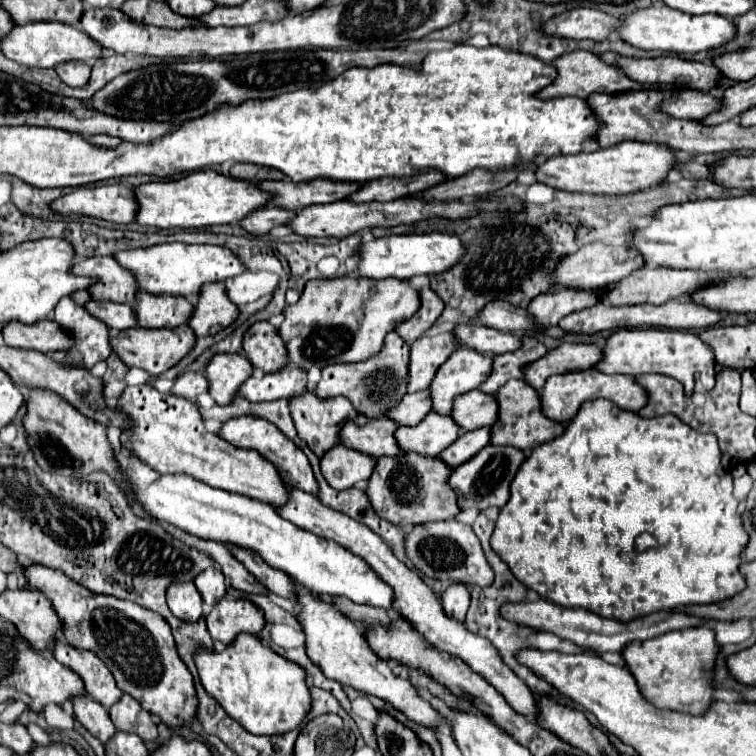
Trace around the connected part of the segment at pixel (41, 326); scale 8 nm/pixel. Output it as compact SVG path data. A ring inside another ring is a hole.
M44 319L34 325L24 325L18 321L10 321L4 329L4 343L8 347L22 347L42 353L54 353L54 351L66 351L72 345L72 337L64 333L64 329L52 321Z

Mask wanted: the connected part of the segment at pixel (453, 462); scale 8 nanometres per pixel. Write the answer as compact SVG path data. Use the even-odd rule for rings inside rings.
M480 427L476 431L468 431L468 433L460 435L446 451L440 453L440 457L450 467L458 467L458 465L466 463L470 457L474 457L488 443L490 443L490 427Z

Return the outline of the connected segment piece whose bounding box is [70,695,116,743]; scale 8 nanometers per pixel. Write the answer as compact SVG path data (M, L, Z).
M80 695L70 699L70 703L74 707L76 719L102 743L106 743L116 733L116 727L110 721L108 711L102 705L98 705L98 701L90 699L88 695Z

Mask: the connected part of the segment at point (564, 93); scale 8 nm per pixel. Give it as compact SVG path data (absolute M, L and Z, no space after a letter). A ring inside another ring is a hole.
M590 51L564 53L558 59L554 59L554 67L556 67L558 75L548 87L544 87L536 93L538 99L554 99L554 97L580 97L580 99L586 99L594 91L598 91L598 93L620 93L620 91L630 91L630 89L642 89L644 87L644 85L632 81L630 77L626 77L618 67L606 63L602 57L598 57Z

